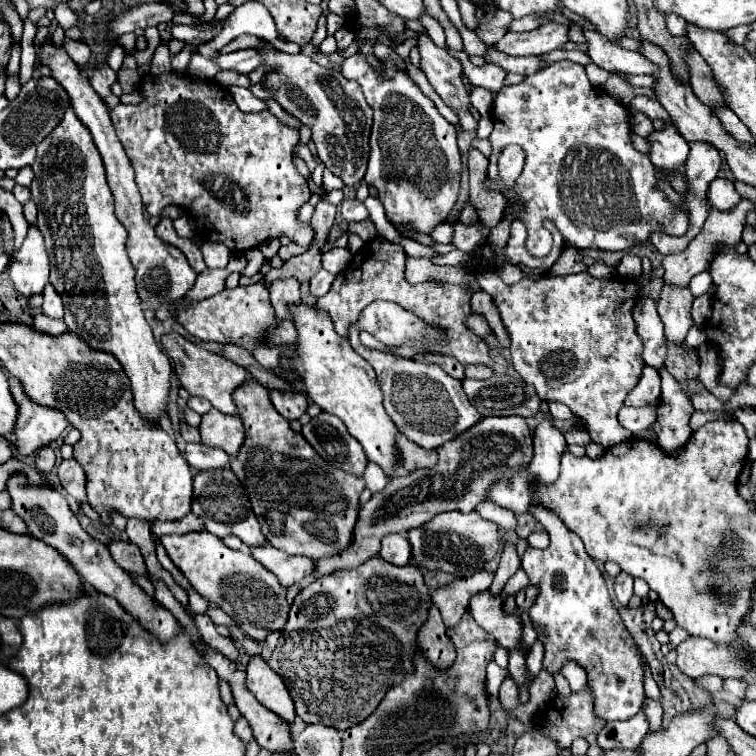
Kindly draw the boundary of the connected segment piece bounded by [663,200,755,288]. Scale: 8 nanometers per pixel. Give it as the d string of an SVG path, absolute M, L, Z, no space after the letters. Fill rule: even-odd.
M741 200L733 210L729 212L719 212L719 210L711 210L703 230L691 240L691 244L687 246L685 252L681 254L671 254L671 256L665 256L663 258L663 268L665 268L665 274L663 274L663 284L673 284L673 288L687 288L689 280L697 274L697 272L703 272L709 268L709 260L713 258L713 254L717 252L717 248L721 246L737 246L741 242L741 230L745 226L745 214L749 210L753 210L755 206L749 202L749 200Z

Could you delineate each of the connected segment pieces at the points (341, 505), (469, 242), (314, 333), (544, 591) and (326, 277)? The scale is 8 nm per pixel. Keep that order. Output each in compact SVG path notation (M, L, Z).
M249 378L241 388L233 392L233 400L239 410L239 418L245 424L245 442L237 456L231 458L231 470L241 480L251 500L253 512L261 524L261 532L273 548L287 554L307 556L311 560L321 560L327 556L337 556L353 542L353 528L359 516L359 496L365 490L365 480L349 472L337 470L327 464L303 436L291 430L289 420L275 412L267 388L263 388L255 378Z
M455 222L453 244L463 252L475 252L485 242L487 236L489 236L489 228L481 222L477 222L475 226L463 226Z
M305 304L291 308L291 312L299 332L299 356L281 358L281 364L301 376L309 398L321 410L341 418L341 422L347 426L347 432L363 446L367 460L381 466L387 478L393 478L399 470L399 432L383 408L381 386L377 384L377 374L373 372L373 366L357 356L357 352L353 352L349 340L337 336L333 322L325 312L317 312L315 308Z
M533 502L529 512L543 524L551 538L545 550L527 548L521 558L521 568L531 580L529 584L539 590L527 612L537 640L545 646L543 668L555 676L569 660L577 662L587 672L589 692L593 692L593 712L605 722L627 720L645 706L643 654L613 606L603 574L585 552L581 538L575 536L555 512L549 512L549 508L541 508L541 504Z
M319 270L311 280L309 280L309 292L315 296L315 298L319 298L319 296L323 296L325 292L329 292L329 288L331 288L331 282L333 282L333 274L329 274L327 270Z

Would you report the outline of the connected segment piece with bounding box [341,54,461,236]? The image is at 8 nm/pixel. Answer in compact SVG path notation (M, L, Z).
M355 54L343 62L341 68L343 76L361 84L367 104L373 108L373 130L371 130L371 156L369 166L365 172L363 182L369 188L377 190L377 200L383 204L387 218L395 226L395 230L405 236L403 232L419 232L431 234L439 224L447 220L451 214L461 186L461 154L457 148L457 130L449 124L435 108L435 104L419 90L419 86L403 72L393 68L391 64L385 66L383 74L375 74L365 56Z

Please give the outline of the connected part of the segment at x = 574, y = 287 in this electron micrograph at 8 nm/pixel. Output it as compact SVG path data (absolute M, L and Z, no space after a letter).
M481 270L475 274L483 292L487 292L503 320L503 326L511 340L511 364L527 384L533 384L539 398L547 402L563 402L573 414L585 420L589 436L595 444L611 448L627 442L631 432L617 420L617 412L625 404L627 394L637 386L641 378L643 344L635 330L633 308L641 296L639 284L629 278L593 278L587 272L549 276L541 274L539 280L523 278L515 284L505 284L495 270Z

